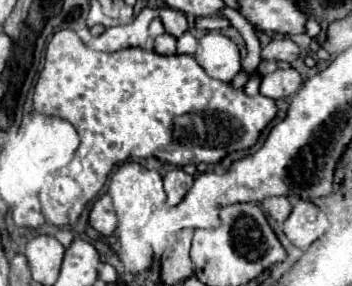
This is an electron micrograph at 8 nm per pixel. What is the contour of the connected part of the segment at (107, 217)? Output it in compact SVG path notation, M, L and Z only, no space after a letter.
M104 193L92 205L92 209L90 209L90 225L102 235L112 235L114 233L114 229L118 225L118 219L116 219L116 213L112 211L112 199L110 199L108 193Z

